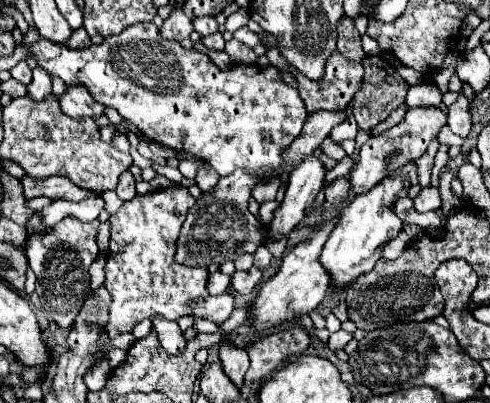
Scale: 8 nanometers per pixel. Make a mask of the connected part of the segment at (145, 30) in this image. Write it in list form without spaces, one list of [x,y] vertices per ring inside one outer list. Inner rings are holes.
[[[150,22],[132,24],[118,36],[108,36],[102,44],[92,44],[84,50],[70,50],[64,44],[50,44],[50,40],[38,38],[30,48],[30,54],[36,56],[38,64],[46,72],[62,78],[68,86],[84,84],[96,102],[116,108],[120,116],[140,128],[148,140],[164,144],[180,154],[196,156],[208,162],[220,176],[228,176],[236,168],[244,168],[250,174],[270,178],[278,168],[282,168],[282,152],[286,152],[290,142],[302,134],[308,120],[308,112],[298,90],[280,80],[278,68],[268,66],[266,70],[260,70],[258,66],[238,64],[232,70],[220,70],[206,54],[194,48],[186,50],[178,42],[160,38],[158,28]]]

